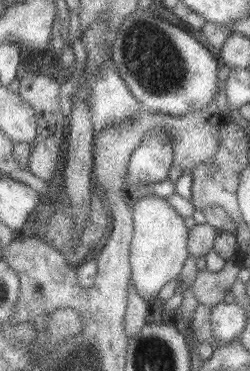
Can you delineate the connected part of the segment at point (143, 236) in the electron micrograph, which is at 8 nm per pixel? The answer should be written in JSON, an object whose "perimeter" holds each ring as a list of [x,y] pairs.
{"perimeter":[[[151,194],[138,195],[131,200],[130,205],[133,226],[128,258],[131,286],[143,300],[150,302],[161,290],[161,286],[178,278],[188,255],[186,249],[188,228],[183,218],[163,198]]]}

